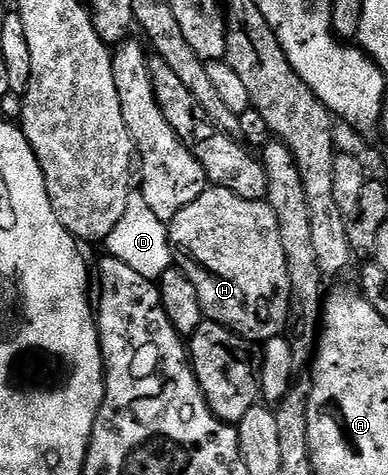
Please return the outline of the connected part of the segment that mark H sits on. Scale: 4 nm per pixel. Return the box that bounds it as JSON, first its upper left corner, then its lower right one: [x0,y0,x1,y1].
[168,187,292,342]

